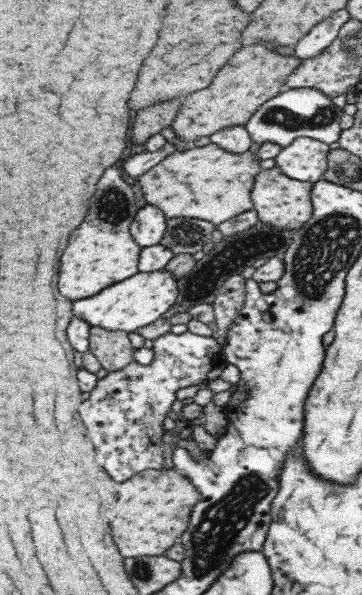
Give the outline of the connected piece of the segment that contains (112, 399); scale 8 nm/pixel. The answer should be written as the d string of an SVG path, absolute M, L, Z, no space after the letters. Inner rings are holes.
M190 331L175 335L166 333L153 341L151 347L154 359L151 363L133 362L120 371L109 372L90 392L90 396L81 405L82 421L91 433L91 439L97 449L97 461L117 481L125 482L146 470L160 470L166 463L166 443L164 443L164 421L168 419L172 405L176 403L176 393L180 389L192 385L207 384L209 381L220 380L222 372L229 362L218 340L204 337Z

